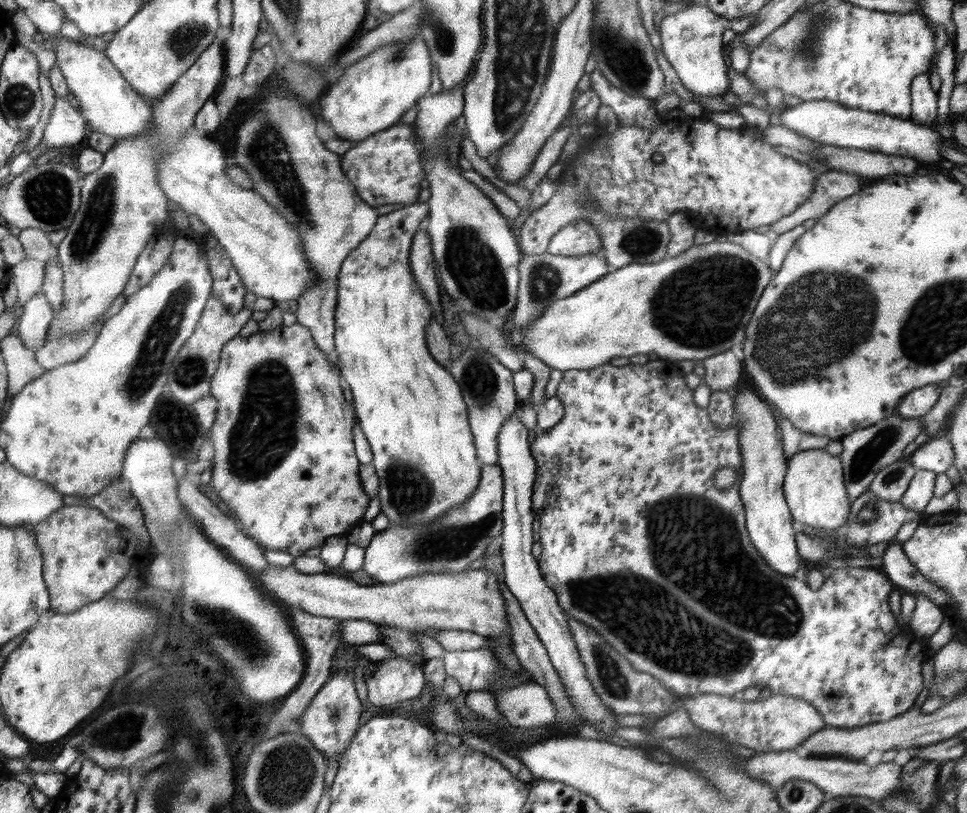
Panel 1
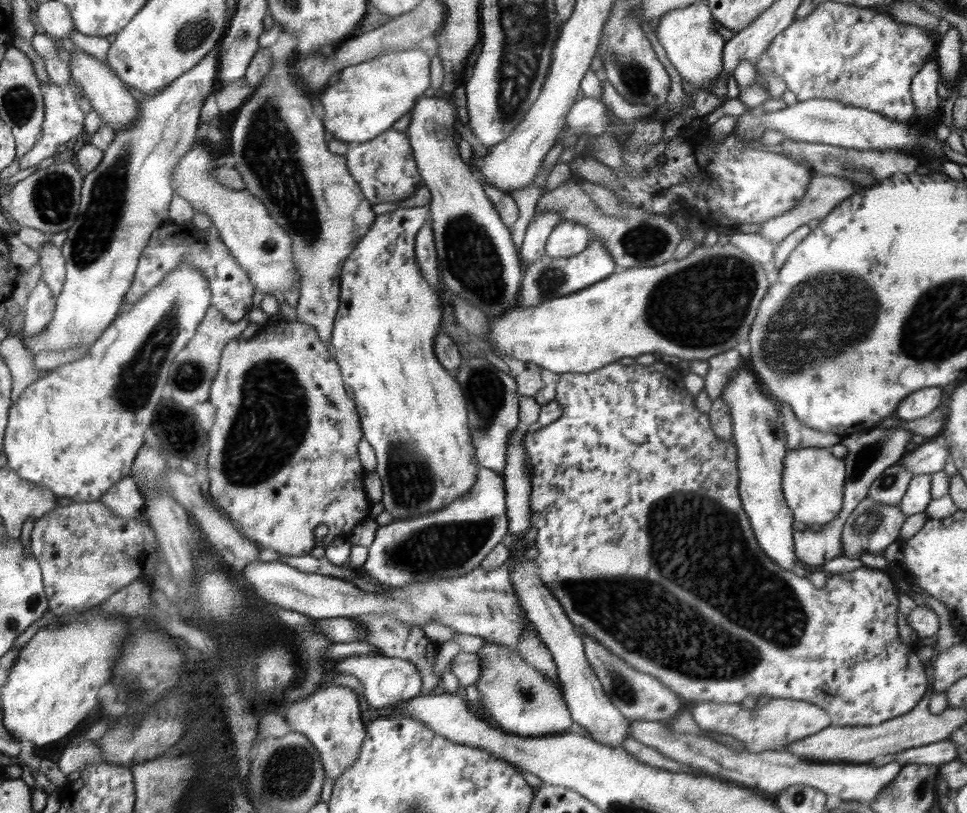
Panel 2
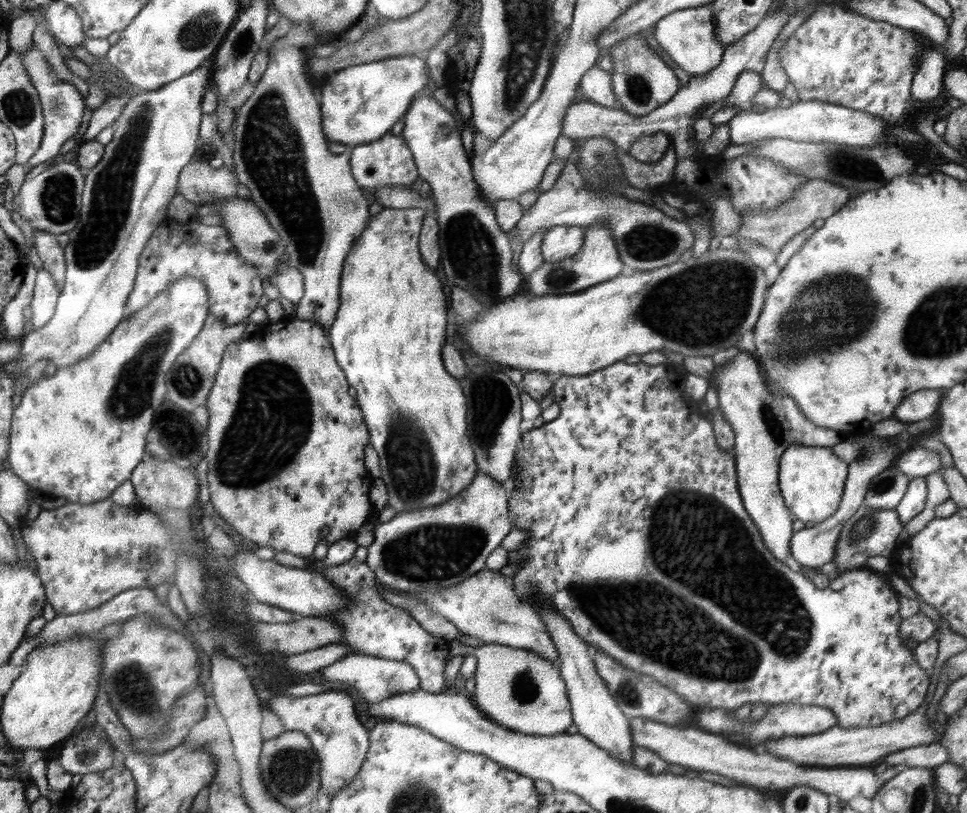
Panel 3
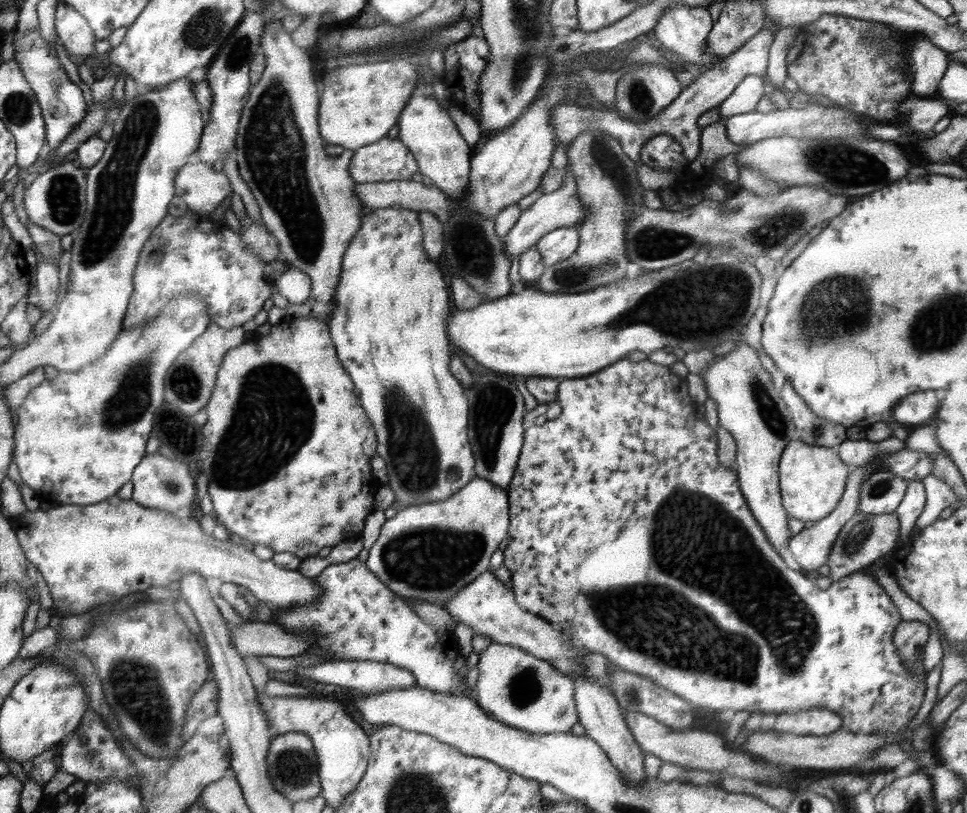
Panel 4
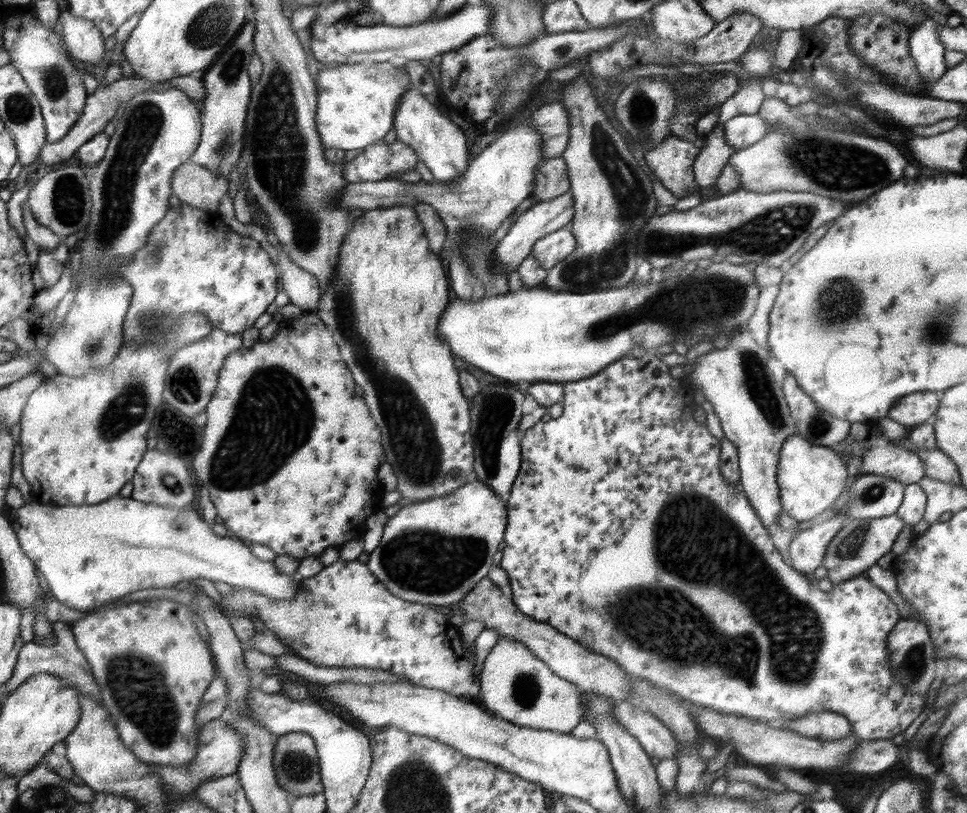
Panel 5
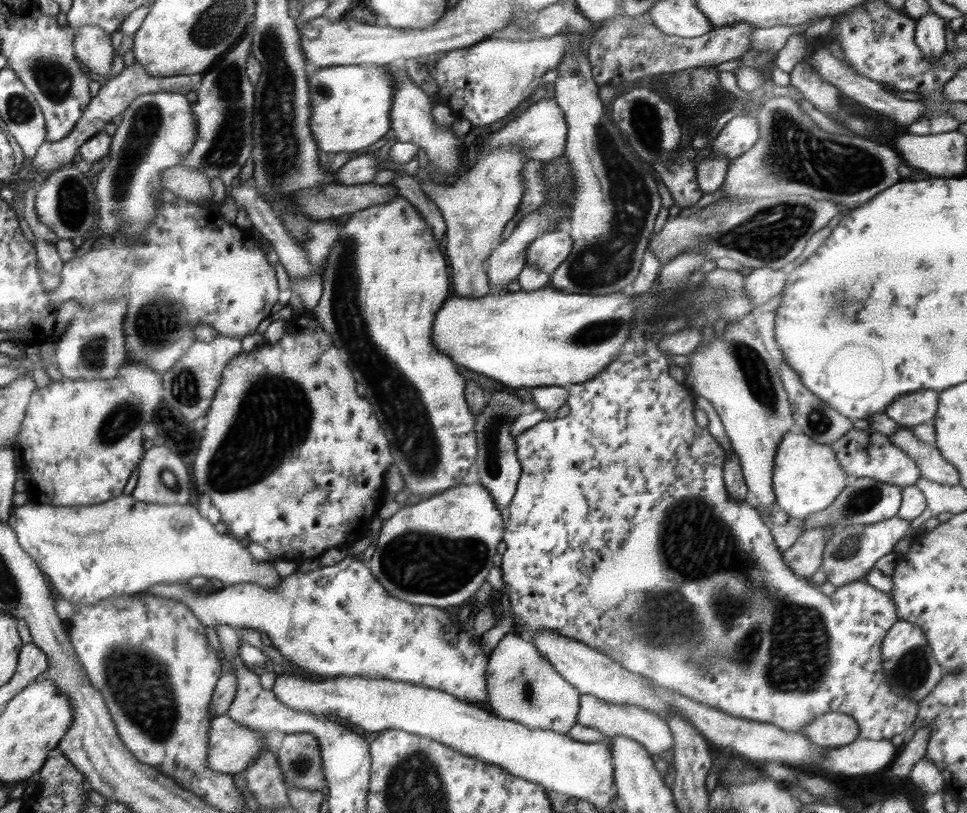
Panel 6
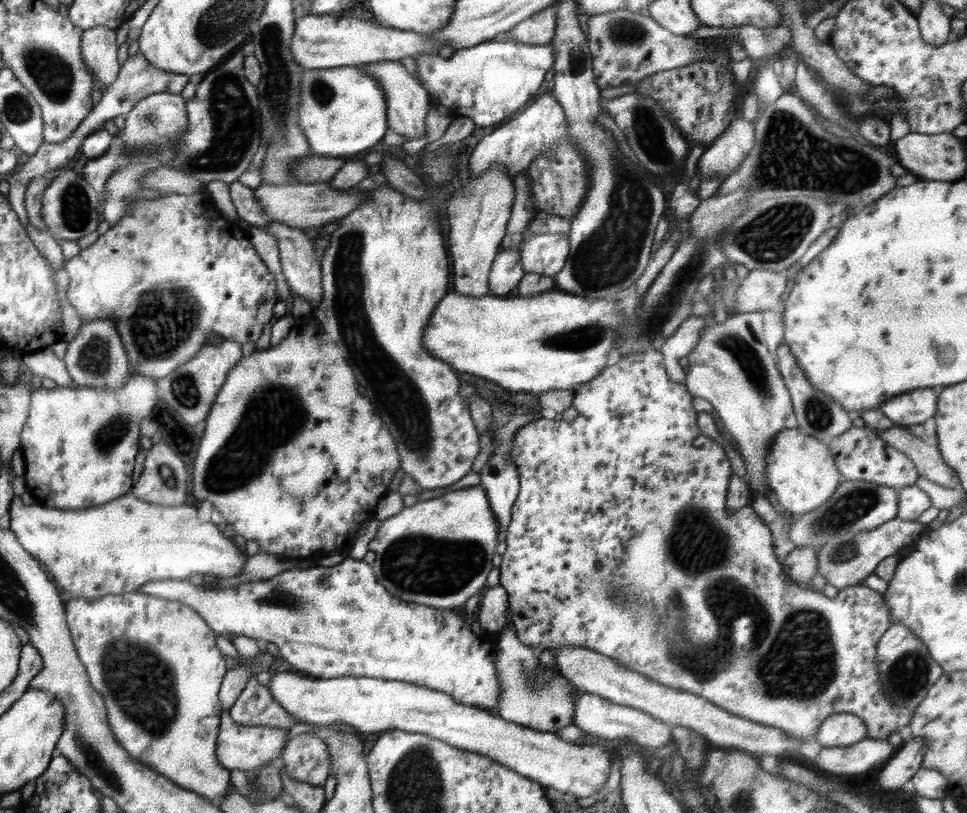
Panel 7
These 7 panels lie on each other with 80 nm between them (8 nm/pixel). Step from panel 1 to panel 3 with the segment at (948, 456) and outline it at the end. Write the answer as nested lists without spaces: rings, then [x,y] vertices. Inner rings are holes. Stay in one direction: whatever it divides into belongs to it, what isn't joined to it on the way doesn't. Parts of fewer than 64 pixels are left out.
[[[922,446],[901,453],[892,464],[902,472],[902,475],[910,477],[911,480],[925,478],[942,467],[940,455],[935,450]]]

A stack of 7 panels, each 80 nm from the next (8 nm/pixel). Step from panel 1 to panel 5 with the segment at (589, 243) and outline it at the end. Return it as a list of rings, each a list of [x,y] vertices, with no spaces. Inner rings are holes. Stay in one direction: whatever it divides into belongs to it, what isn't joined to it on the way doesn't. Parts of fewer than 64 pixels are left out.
[[[563,227],[556,232],[543,236],[534,243],[531,255],[547,271],[564,260],[577,245],[575,236]]]

